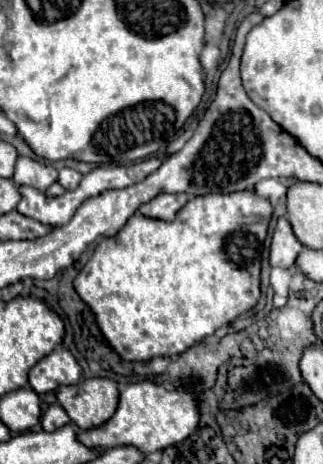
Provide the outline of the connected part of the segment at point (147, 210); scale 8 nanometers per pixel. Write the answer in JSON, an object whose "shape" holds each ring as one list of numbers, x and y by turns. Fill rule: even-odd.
{"shape":[[176,193,176,195,158,195,154,197,150,203,144,203,140,207,140,213,146,217,154,217,154,219,164,219,164,221,172,221,176,211,180,207,186,205,188,201,188,193]]}

